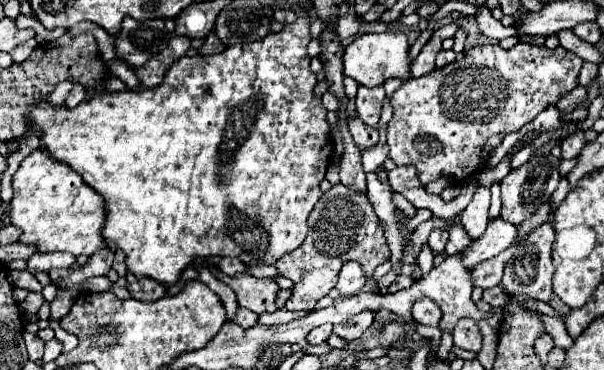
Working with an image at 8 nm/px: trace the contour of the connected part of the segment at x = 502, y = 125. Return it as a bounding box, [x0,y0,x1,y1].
[388,43,582,185]

